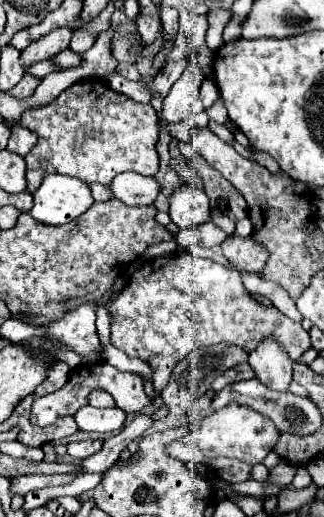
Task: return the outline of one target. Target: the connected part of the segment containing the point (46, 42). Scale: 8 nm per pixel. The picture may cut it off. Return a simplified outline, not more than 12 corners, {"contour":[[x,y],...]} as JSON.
{"contour":[[59,27],[21,51],[23,65],[67,49],[75,29]]}

